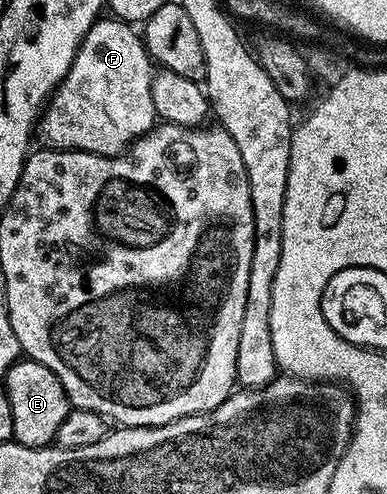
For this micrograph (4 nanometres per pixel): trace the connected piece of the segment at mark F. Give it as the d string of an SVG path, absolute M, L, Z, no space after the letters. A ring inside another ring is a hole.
M115 17L104 18L97 18L96 24L80 42L80 48L66 77L56 86L56 91L38 120L39 134L44 134L44 139L48 142L45 144L49 148L85 151L95 155L119 155L157 126L154 97L150 93L154 63L148 54L148 48L144 46L144 40L133 24L123 23Z

